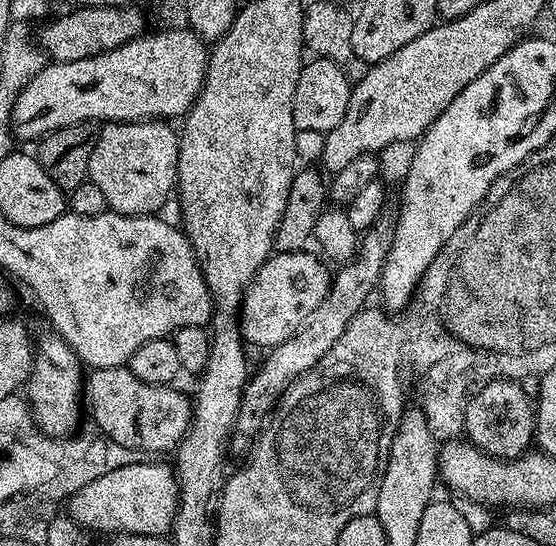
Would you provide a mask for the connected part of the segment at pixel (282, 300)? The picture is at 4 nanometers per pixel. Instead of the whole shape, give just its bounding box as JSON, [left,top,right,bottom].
[240,249,332,349]

